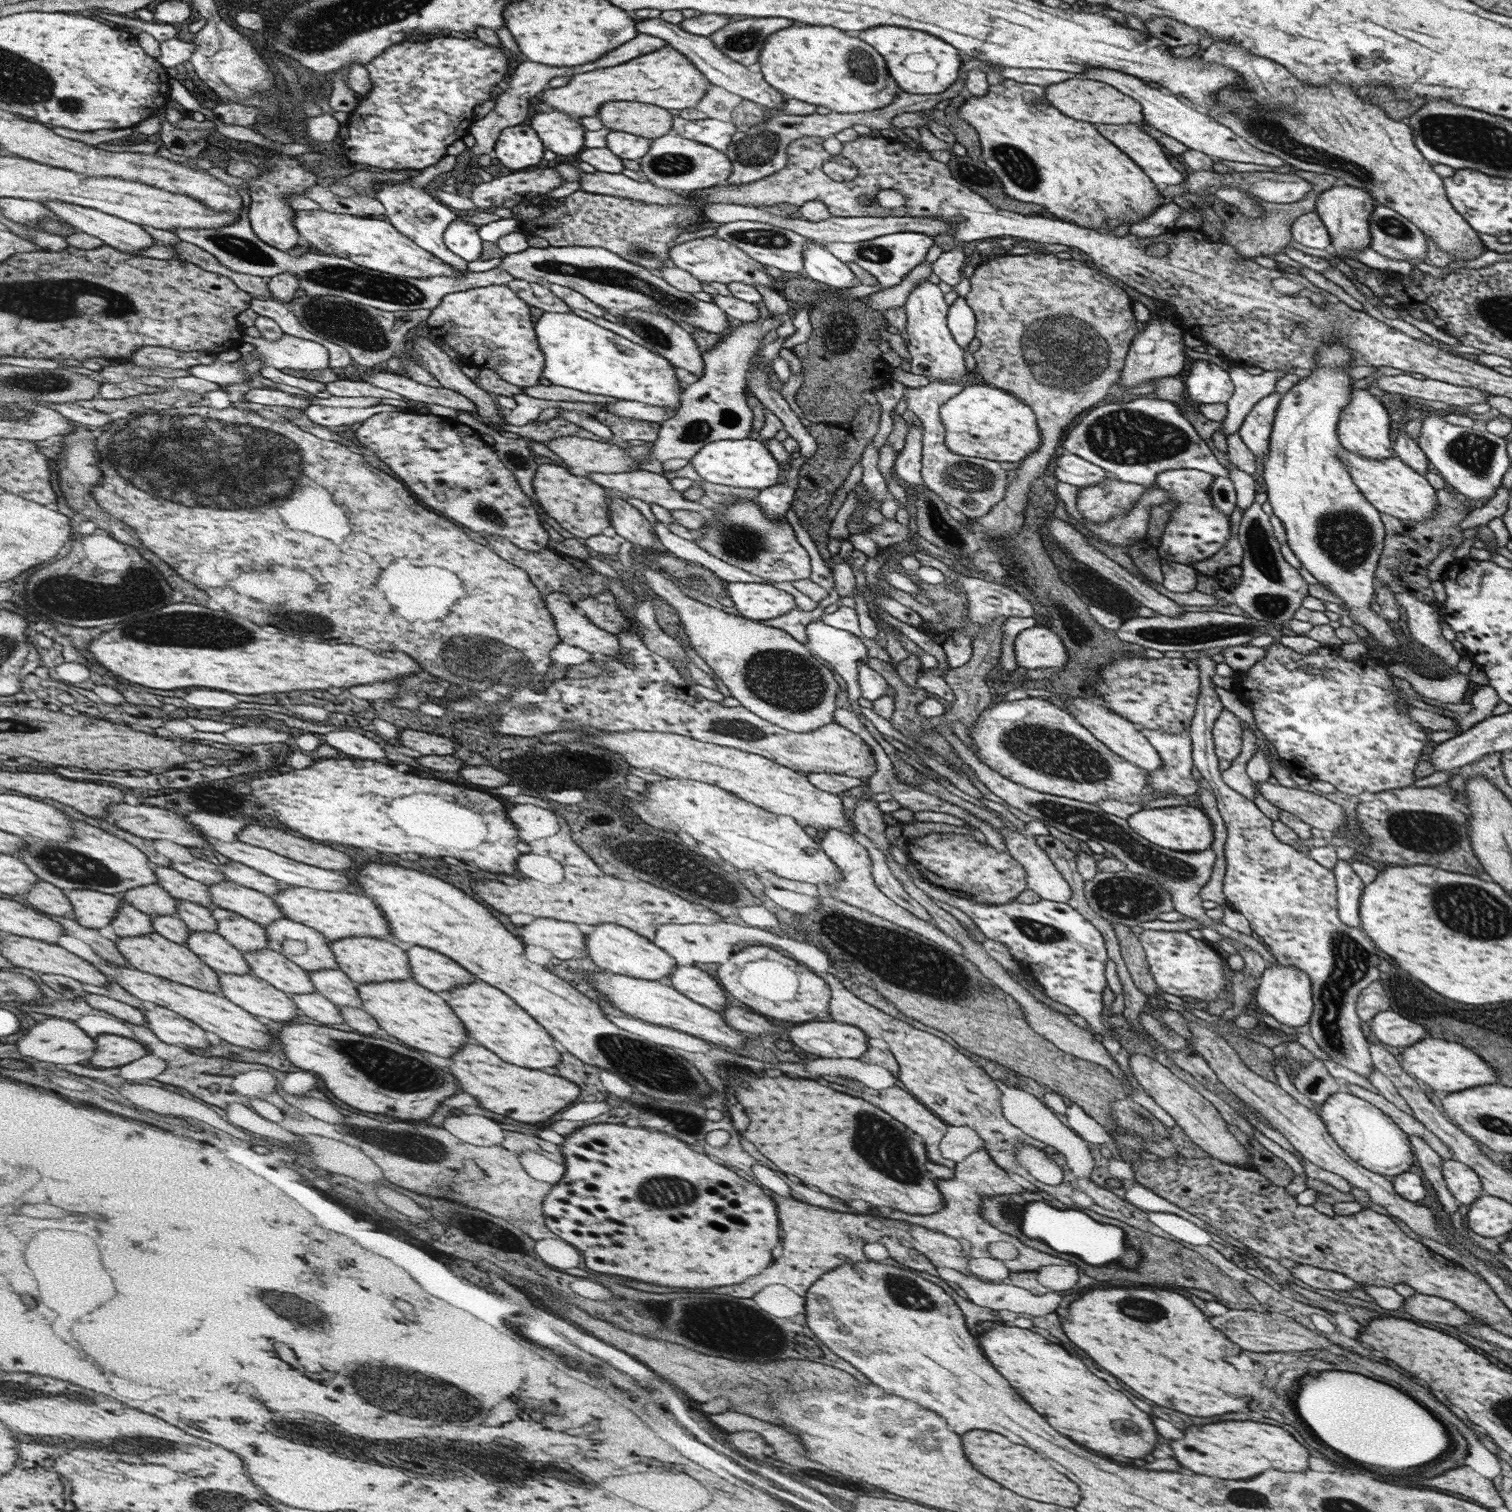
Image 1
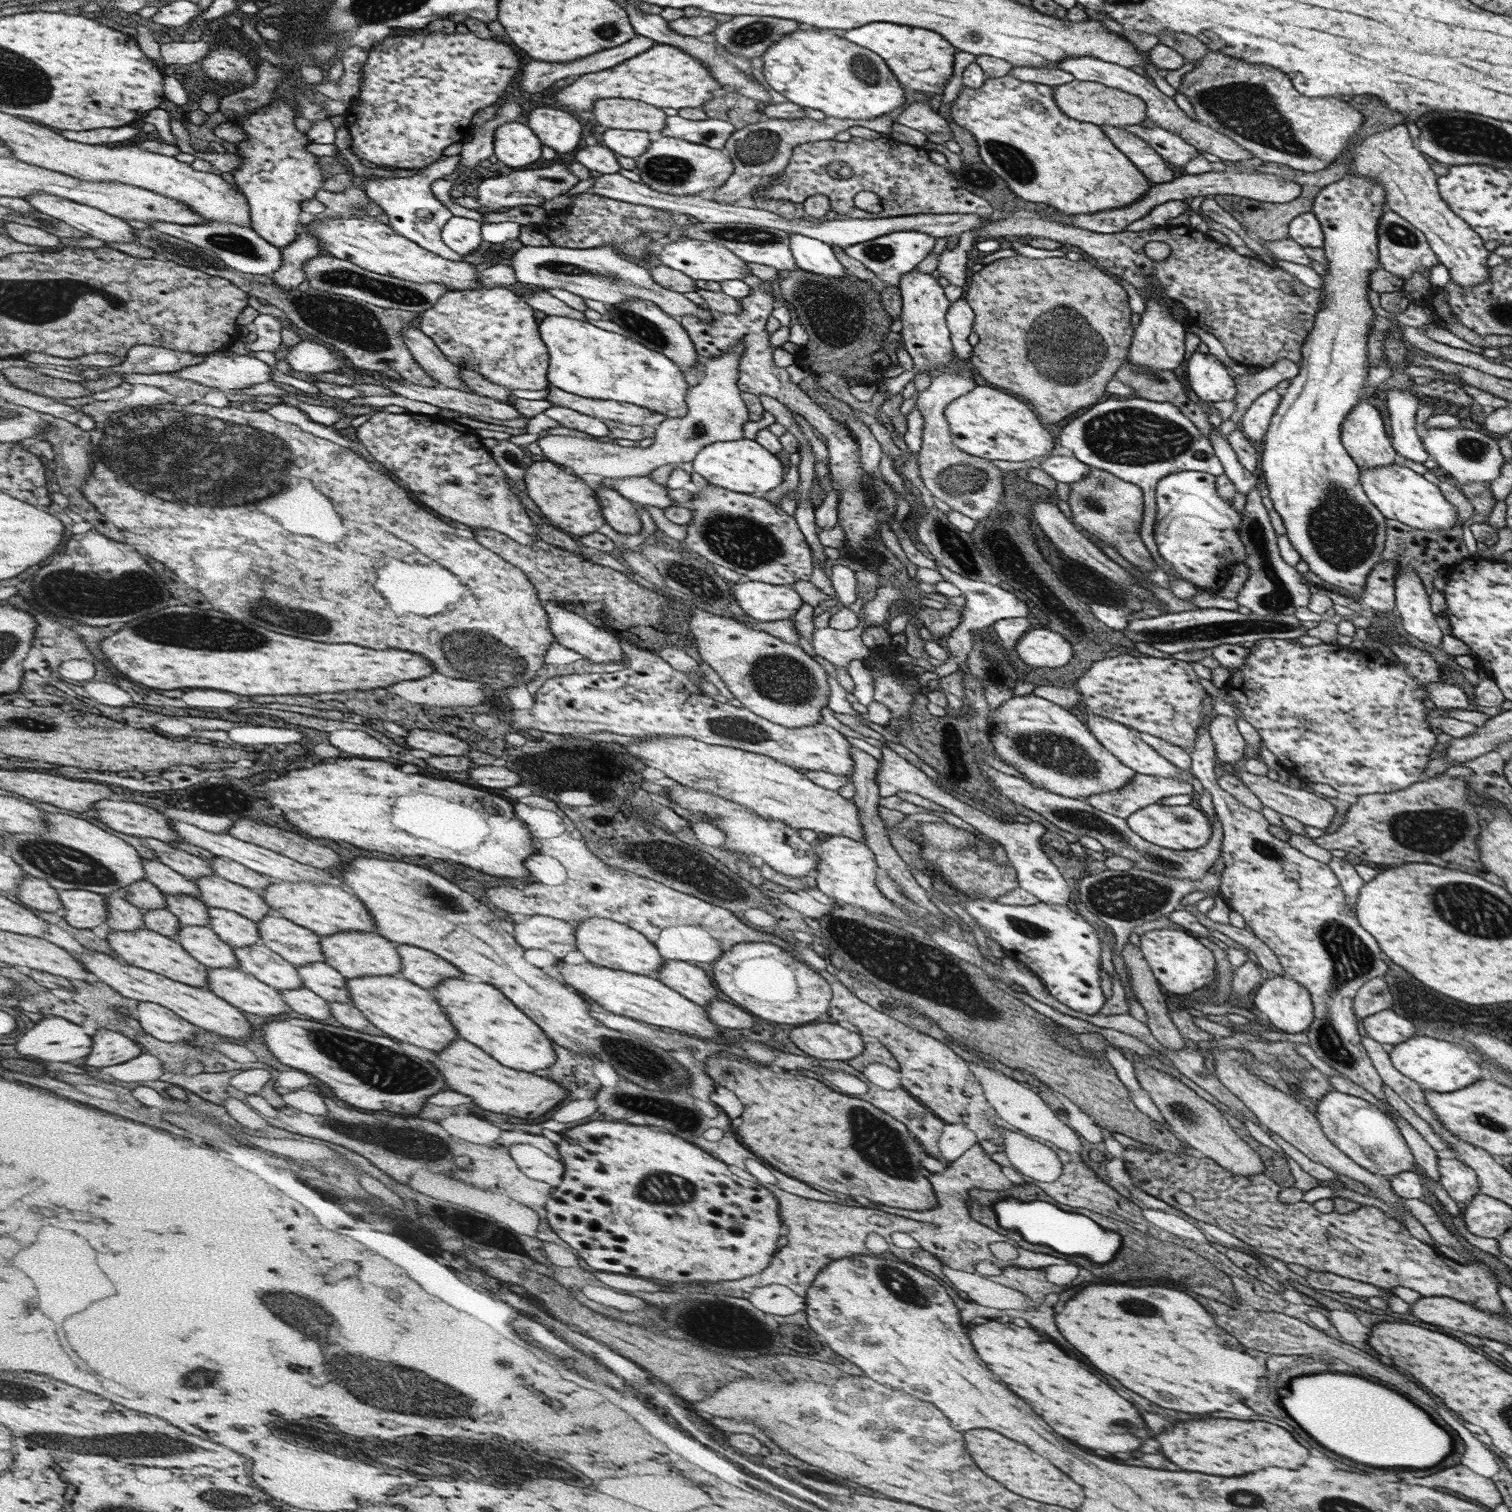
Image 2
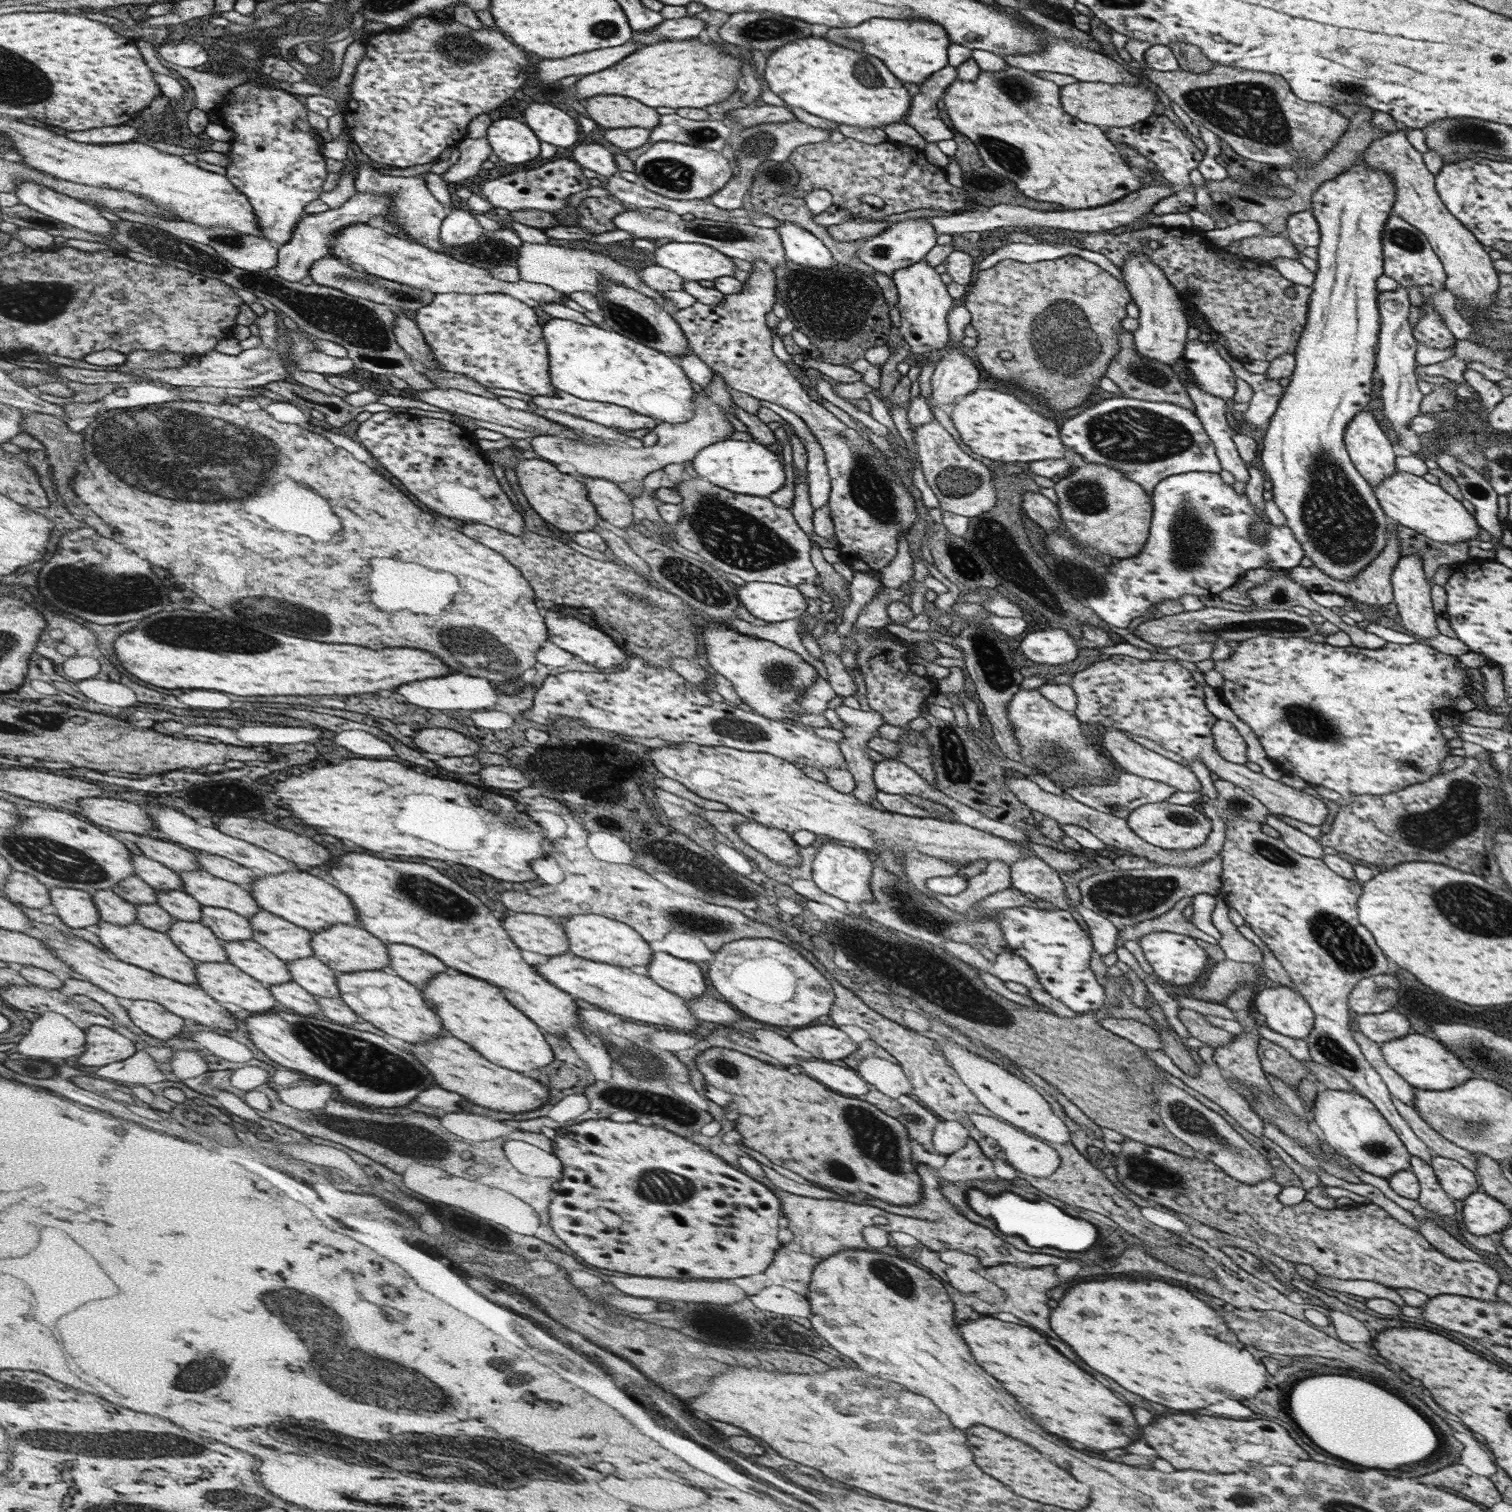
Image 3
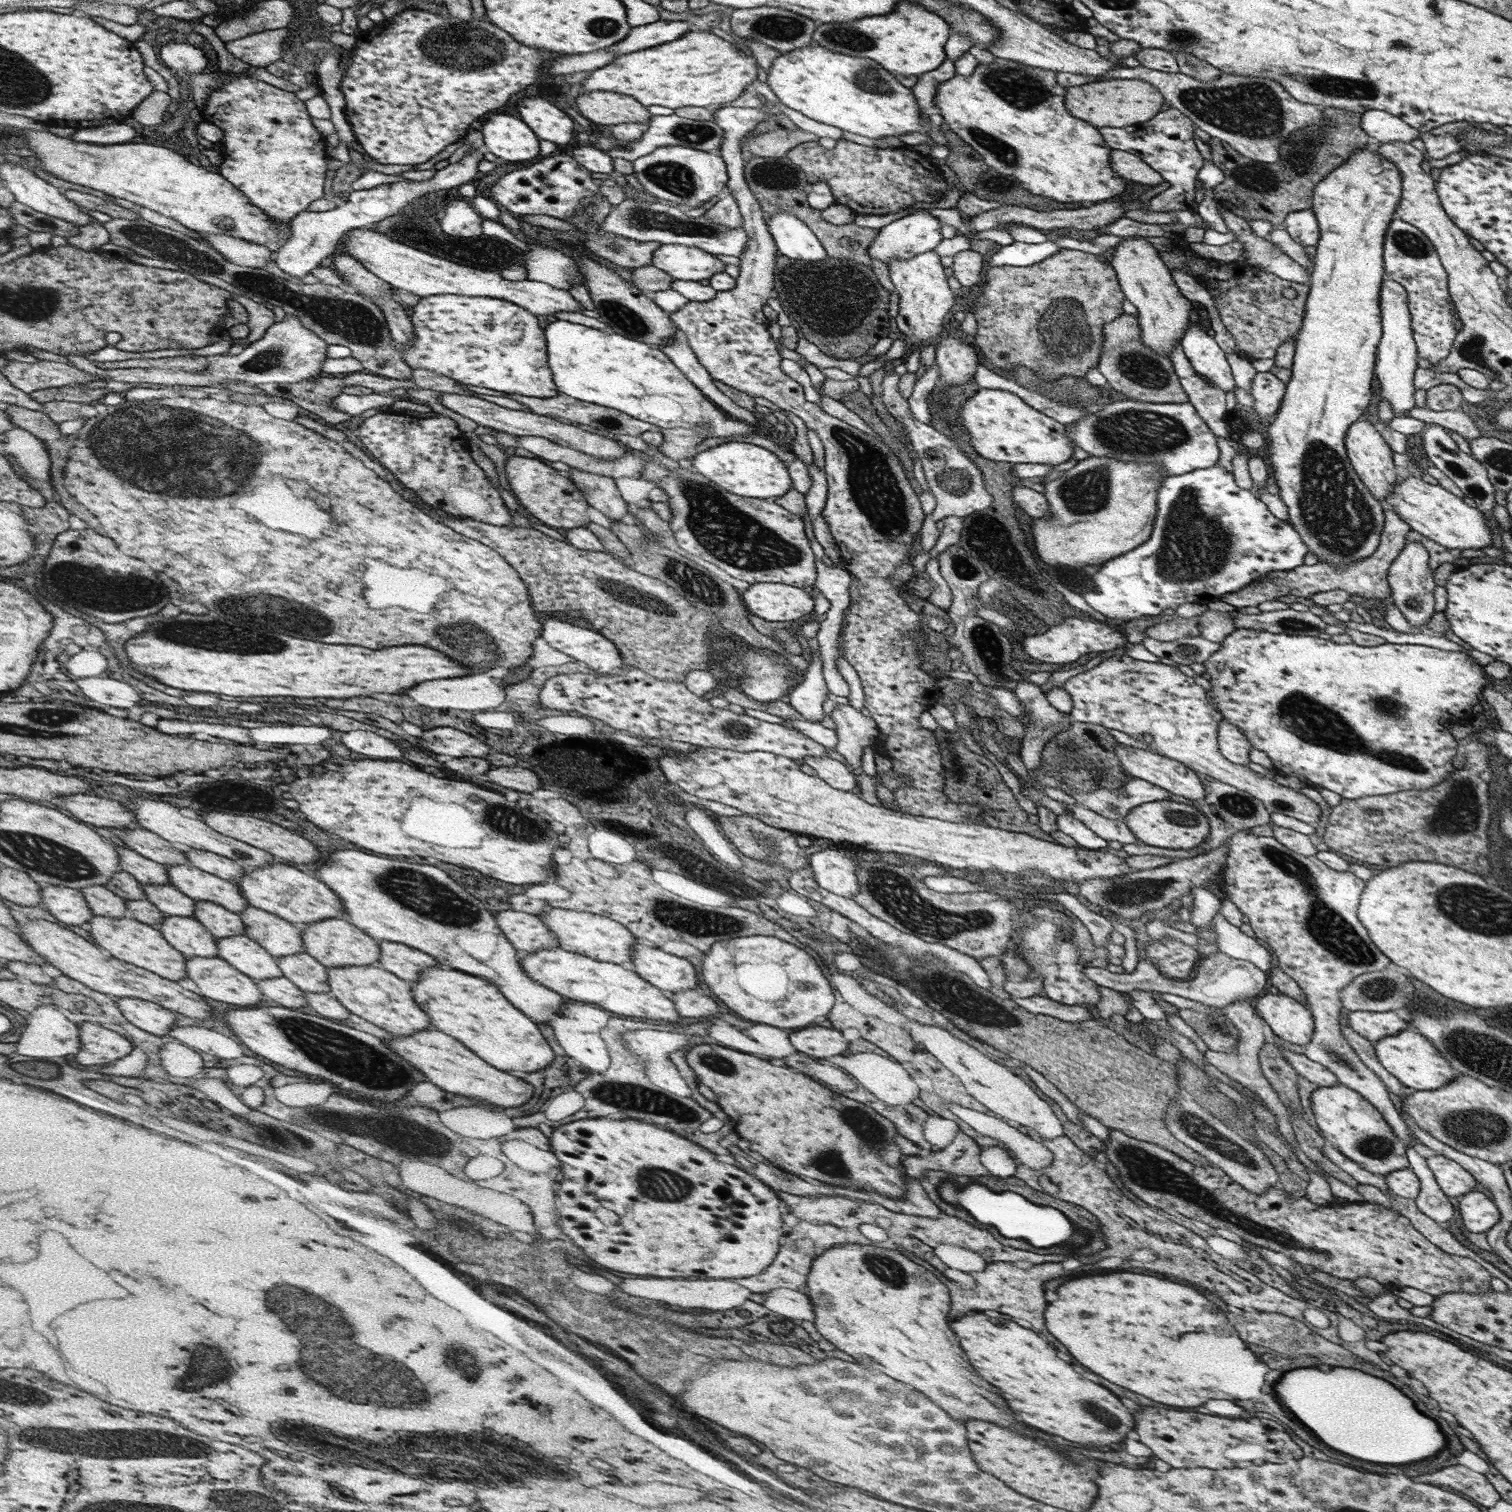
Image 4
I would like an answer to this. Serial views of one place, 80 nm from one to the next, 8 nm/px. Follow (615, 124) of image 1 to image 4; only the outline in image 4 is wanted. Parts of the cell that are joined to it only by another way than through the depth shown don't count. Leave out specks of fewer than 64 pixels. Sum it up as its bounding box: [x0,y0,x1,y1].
[575,90,651,125]

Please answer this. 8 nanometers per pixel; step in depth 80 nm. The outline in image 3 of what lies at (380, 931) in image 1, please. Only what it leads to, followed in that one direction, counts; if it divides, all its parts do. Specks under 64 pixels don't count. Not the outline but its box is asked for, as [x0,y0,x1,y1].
[247,871,359,932]

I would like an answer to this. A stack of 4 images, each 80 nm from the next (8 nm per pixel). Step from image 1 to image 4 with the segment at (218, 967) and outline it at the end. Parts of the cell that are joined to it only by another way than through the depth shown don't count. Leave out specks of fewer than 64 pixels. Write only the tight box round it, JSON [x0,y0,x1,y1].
[157,915,219,957]

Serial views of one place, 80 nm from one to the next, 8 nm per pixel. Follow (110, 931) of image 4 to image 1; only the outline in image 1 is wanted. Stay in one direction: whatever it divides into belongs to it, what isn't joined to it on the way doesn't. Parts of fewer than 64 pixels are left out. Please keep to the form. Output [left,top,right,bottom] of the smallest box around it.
[118,931,220,994]

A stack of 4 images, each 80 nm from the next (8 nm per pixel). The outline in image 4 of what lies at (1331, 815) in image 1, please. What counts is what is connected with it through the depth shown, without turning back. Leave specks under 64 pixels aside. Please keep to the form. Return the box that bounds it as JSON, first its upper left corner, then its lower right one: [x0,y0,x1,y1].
[1064,655,1320,826]

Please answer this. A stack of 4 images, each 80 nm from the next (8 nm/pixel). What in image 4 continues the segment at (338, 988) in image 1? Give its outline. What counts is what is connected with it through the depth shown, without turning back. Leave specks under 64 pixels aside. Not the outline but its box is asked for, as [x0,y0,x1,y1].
[277,953,330,993]

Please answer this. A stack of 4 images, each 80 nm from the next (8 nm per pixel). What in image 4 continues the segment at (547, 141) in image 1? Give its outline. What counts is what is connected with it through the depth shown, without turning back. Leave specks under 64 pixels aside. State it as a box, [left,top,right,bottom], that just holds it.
[518,97,574,145]

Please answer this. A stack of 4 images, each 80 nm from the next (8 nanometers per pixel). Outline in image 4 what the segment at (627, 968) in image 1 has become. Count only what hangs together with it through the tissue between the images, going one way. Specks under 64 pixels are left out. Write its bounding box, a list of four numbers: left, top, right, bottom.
[539,908,636,965]

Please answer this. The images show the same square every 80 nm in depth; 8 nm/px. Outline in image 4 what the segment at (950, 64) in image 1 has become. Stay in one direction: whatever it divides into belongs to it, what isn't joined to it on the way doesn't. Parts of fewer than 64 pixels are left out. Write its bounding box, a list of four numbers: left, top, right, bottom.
[812,1,952,77]

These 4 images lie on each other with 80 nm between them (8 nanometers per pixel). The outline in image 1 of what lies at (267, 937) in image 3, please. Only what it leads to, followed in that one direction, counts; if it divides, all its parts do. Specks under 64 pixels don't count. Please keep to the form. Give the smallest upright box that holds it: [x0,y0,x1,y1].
[266,917,338,971]

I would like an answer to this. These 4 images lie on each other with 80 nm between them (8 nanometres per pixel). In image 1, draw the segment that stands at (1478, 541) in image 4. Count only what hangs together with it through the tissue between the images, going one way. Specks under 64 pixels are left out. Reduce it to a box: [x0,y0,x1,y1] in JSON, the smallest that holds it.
[1339,449,1438,523]

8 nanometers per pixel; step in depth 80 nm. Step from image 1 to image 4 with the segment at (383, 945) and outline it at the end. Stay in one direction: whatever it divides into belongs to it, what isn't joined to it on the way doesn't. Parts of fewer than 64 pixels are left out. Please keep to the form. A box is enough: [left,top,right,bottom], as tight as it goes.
[302,918,382,970]

